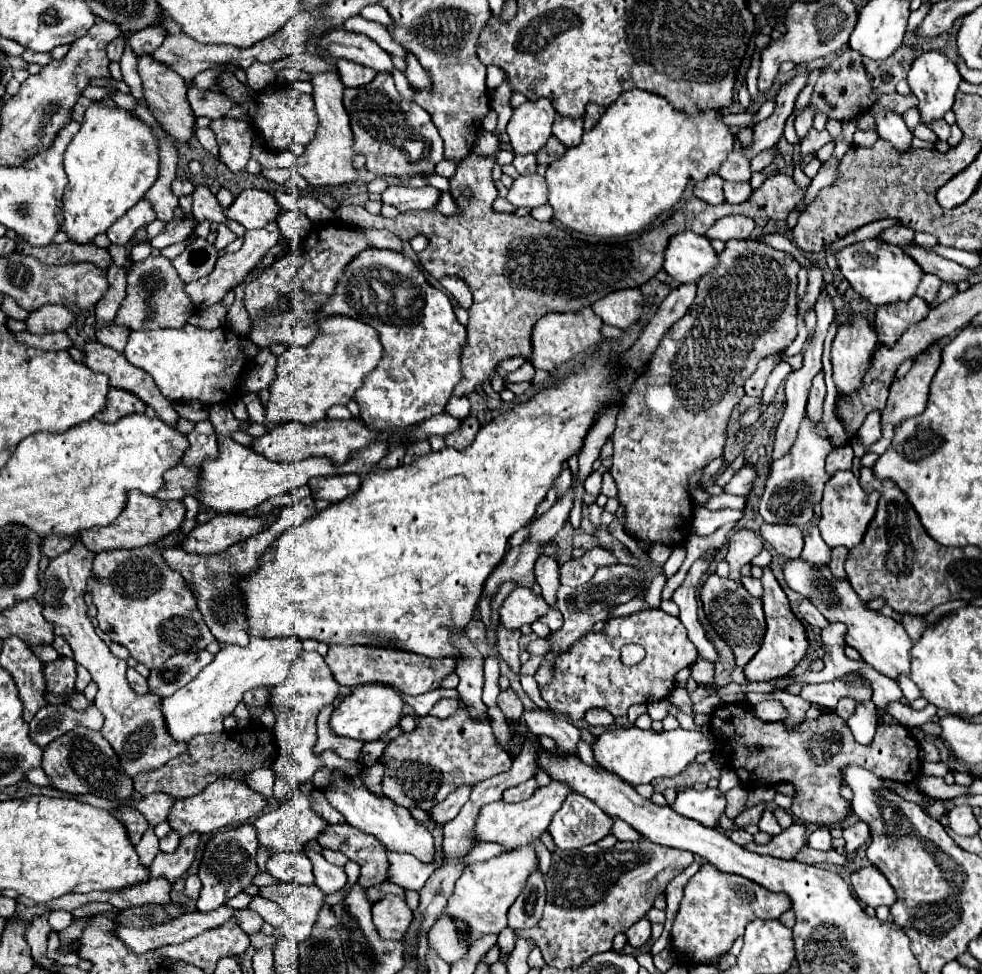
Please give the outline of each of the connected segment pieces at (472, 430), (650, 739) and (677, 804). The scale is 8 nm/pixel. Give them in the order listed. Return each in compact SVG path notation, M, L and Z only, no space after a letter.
M473 415L465 417L465 419L463 419L463 425L459 427L459 431L455 431L455 433L451 433L451 435L445 437L447 447L455 447L455 449L465 449L465 447L469 447L469 445L473 443L479 427L481 427L481 425L479 425L477 417L473 417Z
M617 727L615 731L605 731L599 737L595 737L595 743L591 745L595 761L611 773L617 773L623 781L631 785L639 783L651 783L657 777L673 777L679 775L701 751L711 751L713 743L707 735L699 731L661 731L655 733L653 729L643 731L637 727Z
M681 789L671 803L671 809L705 827L715 827L719 815L725 811L725 795L719 789Z

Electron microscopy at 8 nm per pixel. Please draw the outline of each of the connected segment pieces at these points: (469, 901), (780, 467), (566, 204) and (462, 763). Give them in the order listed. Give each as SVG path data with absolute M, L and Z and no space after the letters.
M533 845L501 853L483 863L473 863L457 879L455 891L453 891L445 911L459 921L467 921L475 935L485 935L485 933L499 935L501 929L507 927L509 907L515 903L515 899L521 893L521 889L525 887L529 875L537 867L539 867L539 857L537 857Z
M805 415L803 427L799 427L799 439L793 443L791 451L771 465L771 473L759 503L759 513L765 523L803 527L813 519L813 505L821 503L821 493L829 479L825 473L825 457L831 453L831 449L829 439L817 435L815 425Z
M631 89L631 91L625 91L613 105L609 105L605 109L605 113L601 115L601 119L597 121L597 125L587 131L583 135L583 141L577 145L577 147L571 147L567 149L567 153L553 161L549 165L549 173L545 175L547 179L547 185L549 185L549 205L555 209L555 219L559 219L563 225L567 225L569 229L573 231L579 231L579 233L585 233L585 235L599 235L599 237L621 237L621 235L631 235L631 233L637 233L641 231L643 227L647 227L655 217L659 217L663 211L671 209L679 199L681 199L681 193L685 191L687 187L687 181L689 179L695 179L696 181L705 181L709 173L717 171L721 167L721 163L727 159L727 155L731 153L735 145L735 135L731 133L731 129L721 121L719 117L719 111L703 111L703 115L689 115L689 113L683 113L683 111L677 111L665 97L659 97L655 93L647 93L647 91L641 91L641 89Z
M461 709L449 719L431 715L417 717L417 726L411 733L393 739L381 763L385 765L383 793L401 807L417 805L421 809L443 801L461 785L477 785L511 767L511 757L495 743L489 721L475 721L469 711Z

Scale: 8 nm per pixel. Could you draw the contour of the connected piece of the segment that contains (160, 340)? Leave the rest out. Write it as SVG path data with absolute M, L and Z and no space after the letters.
M185 325L181 329L131 331L123 355L131 365L147 371L153 377L157 389L169 401L195 399L205 405L215 405L225 401L229 395L239 395L237 379L257 351L257 345L239 337L227 325L213 331Z

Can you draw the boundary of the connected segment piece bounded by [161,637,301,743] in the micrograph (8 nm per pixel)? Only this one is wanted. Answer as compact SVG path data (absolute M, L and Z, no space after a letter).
M251 637L245 647L225 645L215 659L199 671L199 675L177 689L171 697L161 699L161 713L169 735L177 743L187 743L199 733L223 731L223 719L233 713L243 693L255 687L277 687L285 681L291 663L301 653L301 641L295 637L263 639Z

